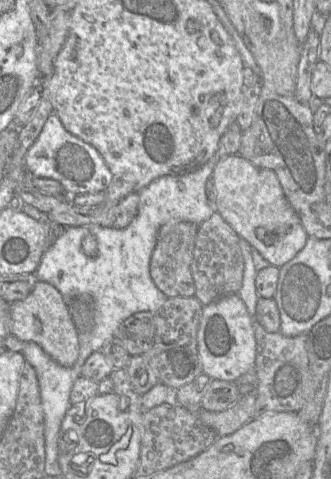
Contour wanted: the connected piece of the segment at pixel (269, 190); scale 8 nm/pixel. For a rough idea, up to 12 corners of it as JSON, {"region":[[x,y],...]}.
{"region":[[217,161],[215,210],[280,268],[308,235],[272,170]]}

